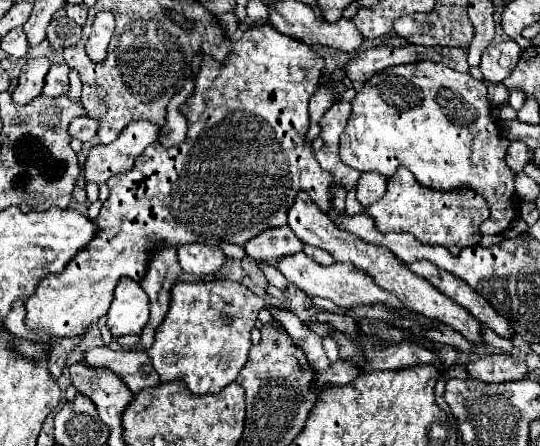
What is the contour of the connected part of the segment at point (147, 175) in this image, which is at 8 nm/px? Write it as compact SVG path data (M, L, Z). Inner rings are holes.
M253 24L233 44L223 62L217 62L209 54L201 56L195 90L181 106L189 122L185 142L169 150L151 144L137 156L129 172L115 174L107 180L111 194L95 220L95 224L99 224L99 236L95 236L63 272L49 274L37 284L35 294L25 300L25 324L39 336L79 338L93 322L107 314L115 284L121 276L131 276L135 282L143 278L147 248L151 248L151 244L167 242L179 246L203 242L217 246L219 242L231 242L243 246L251 236L263 232L263 228L283 226L287 208L299 190L309 192L311 200L319 204L321 210L329 212L333 208L329 194L331 176L323 172L305 140L309 130L307 102L317 90L323 66L325 58L309 44L277 32L271 24Z

